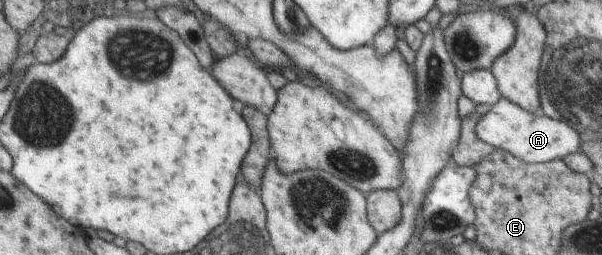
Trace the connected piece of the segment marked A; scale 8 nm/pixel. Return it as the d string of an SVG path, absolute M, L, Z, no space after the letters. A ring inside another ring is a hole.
M501 97L492 105L490 111L480 117L476 125L476 134L480 140L502 149L528 164L545 163L563 159L569 154L581 151L585 129L573 127L568 122L554 120L542 112L532 113L517 104Z

